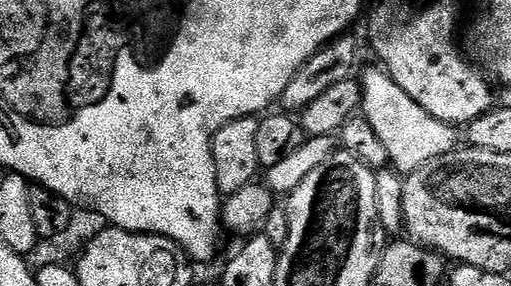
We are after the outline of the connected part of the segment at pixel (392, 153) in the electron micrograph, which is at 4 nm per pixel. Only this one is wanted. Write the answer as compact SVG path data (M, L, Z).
M374 68L365 70L361 76L361 116L385 145L388 162L400 174L406 175L433 159L444 157L446 153L454 153L461 141L460 134L459 137L455 134L458 133L456 126L433 119L433 115L429 115L423 107L417 107L417 103L413 103L413 99L409 99L409 95L405 95L397 83L393 83L386 71Z

